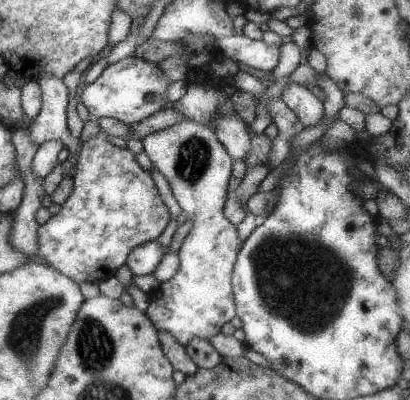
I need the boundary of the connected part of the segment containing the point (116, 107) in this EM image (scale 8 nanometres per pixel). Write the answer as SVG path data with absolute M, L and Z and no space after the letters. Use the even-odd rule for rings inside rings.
M132 55L108 65L97 80L83 88L80 100L92 119L113 118L124 124L133 125L171 105L166 93L172 83L173 81L168 80L164 72L158 68L158 63L152 64Z

